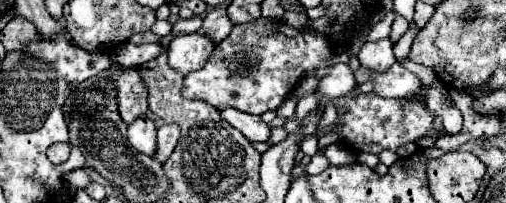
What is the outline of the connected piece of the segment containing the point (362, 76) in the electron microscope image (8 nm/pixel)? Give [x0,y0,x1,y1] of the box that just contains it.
[355,63,421,97]

